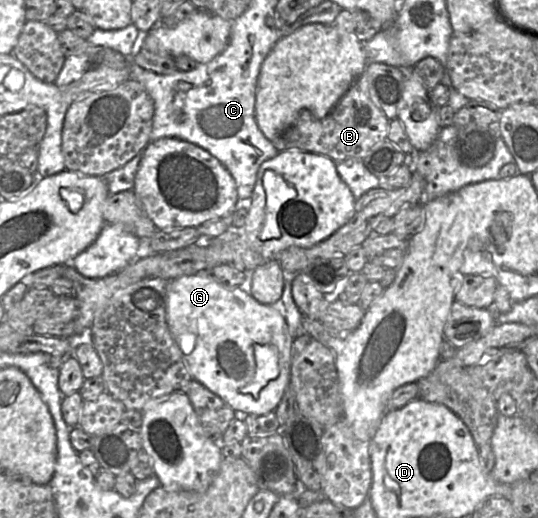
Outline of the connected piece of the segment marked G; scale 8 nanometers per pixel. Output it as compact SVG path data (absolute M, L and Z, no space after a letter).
M198 272L194 275L184 275L173 280L169 280L167 286L167 307L166 321L170 333L185 361L192 379L196 380L211 392L223 399L237 414L261 416L272 412L278 406L290 381L291 351L293 337L288 331L284 317L270 305L258 302L251 293L248 294L239 286L226 288L215 280L209 272Z

